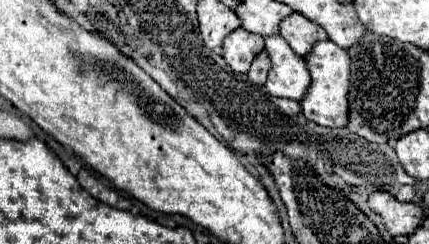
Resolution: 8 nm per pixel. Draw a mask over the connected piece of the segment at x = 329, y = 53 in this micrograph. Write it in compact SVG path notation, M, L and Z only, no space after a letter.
M322 40L312 46L312 52L306 56L306 66L310 70L312 82L302 98L302 112L308 120L328 126L342 128L346 126L348 116L348 88L350 88L350 56L344 48L338 48L332 40Z

